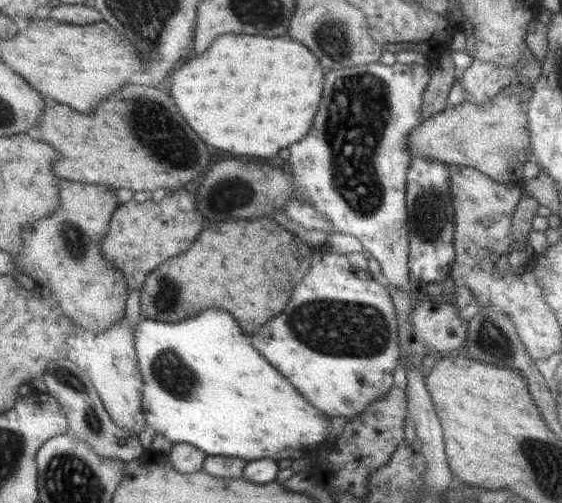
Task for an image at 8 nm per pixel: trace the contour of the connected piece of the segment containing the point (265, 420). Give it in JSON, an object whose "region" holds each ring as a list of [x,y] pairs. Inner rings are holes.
{"region":[[[207,309],[201,311],[197,317],[185,319],[181,323],[159,323],[158,321],[141,318],[134,327],[133,332],[134,350],[138,361],[138,370],[142,379],[141,386],[141,405],[142,414],[147,425],[151,426],[156,433],[161,433],[165,439],[174,443],[188,443],[193,447],[203,451],[206,455],[229,456],[243,459],[246,463],[259,459],[273,459],[273,462],[279,459],[299,459],[307,449],[315,447],[317,443],[323,443],[328,438],[329,416],[321,410],[317,411],[304,397],[297,393],[297,388],[291,385],[288,379],[285,379],[275,367],[265,361],[265,358],[251,345],[251,337],[243,335],[235,319],[227,311],[219,309]]]}

